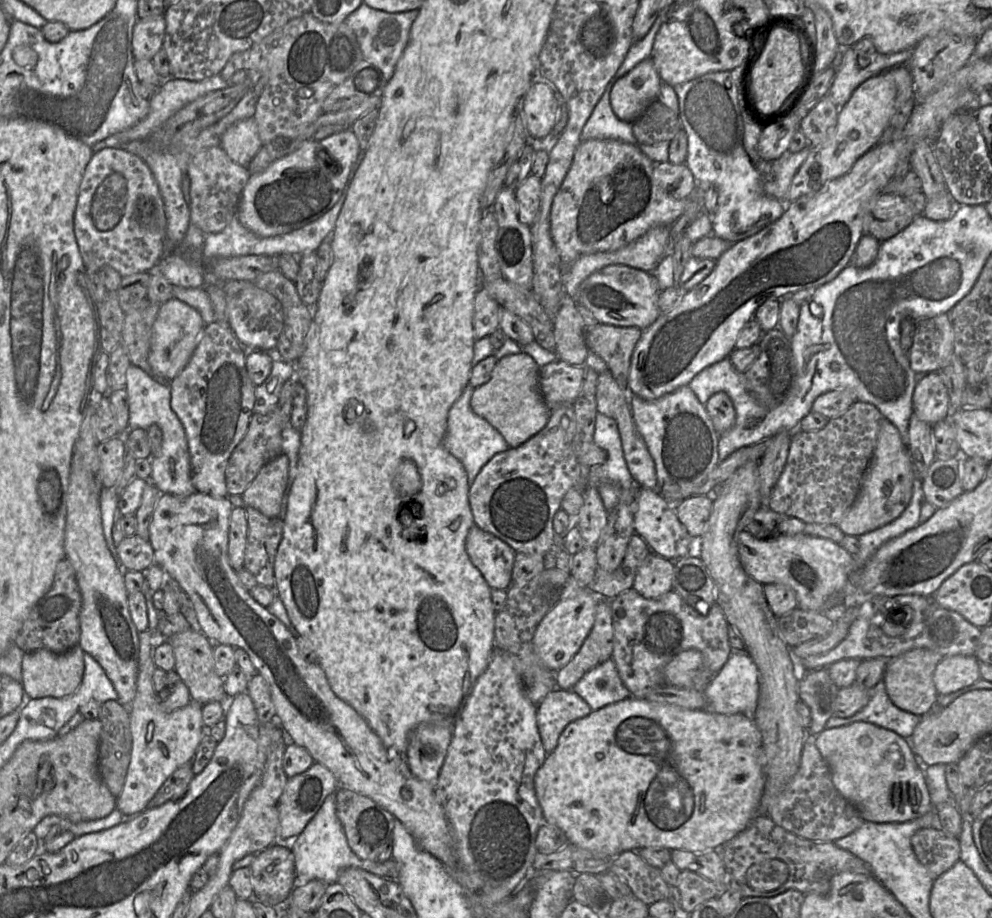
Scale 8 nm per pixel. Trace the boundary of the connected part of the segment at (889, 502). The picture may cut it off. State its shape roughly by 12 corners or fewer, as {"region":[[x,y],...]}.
{"region":[[883,418],[857,498],[838,522],[858,537],[909,504],[915,472]]}

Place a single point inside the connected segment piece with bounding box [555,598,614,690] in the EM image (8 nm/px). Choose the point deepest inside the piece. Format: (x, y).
(597, 648)

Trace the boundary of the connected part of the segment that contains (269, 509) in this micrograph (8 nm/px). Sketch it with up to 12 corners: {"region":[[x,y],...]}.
{"region":[[280,454],[242,494],[247,506],[279,517],[289,475]]}

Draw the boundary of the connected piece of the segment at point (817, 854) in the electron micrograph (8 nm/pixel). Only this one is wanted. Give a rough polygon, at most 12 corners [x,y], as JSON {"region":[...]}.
{"region":[[769,815],[717,847],[743,898],[827,895],[841,872],[874,876],[834,842]]}

